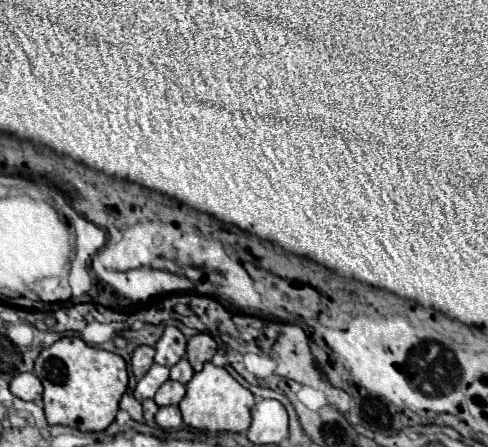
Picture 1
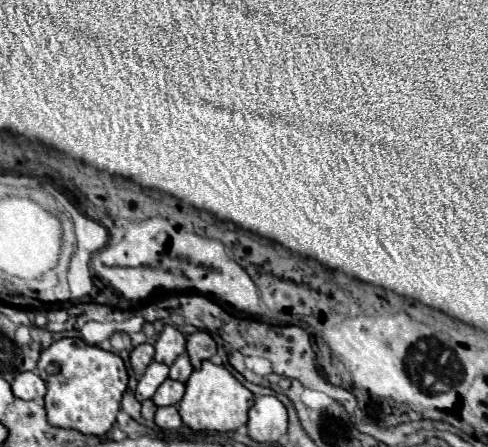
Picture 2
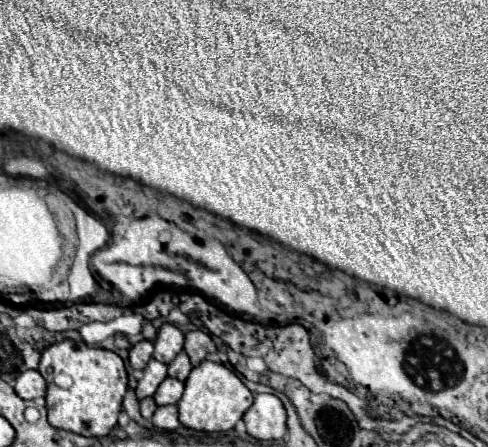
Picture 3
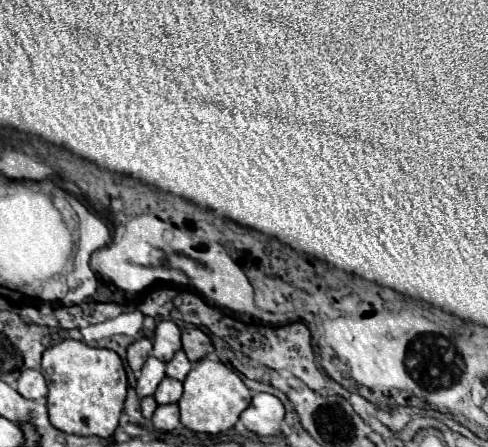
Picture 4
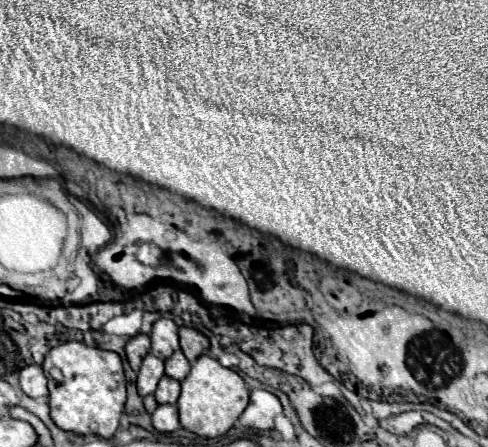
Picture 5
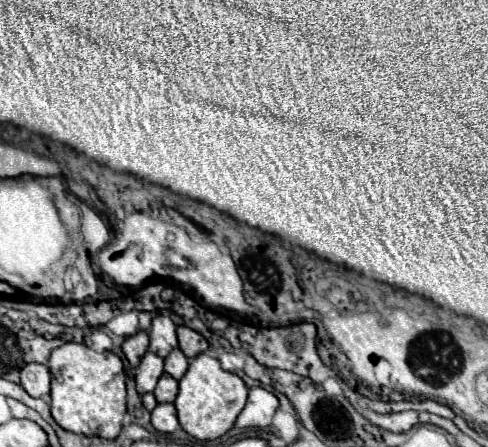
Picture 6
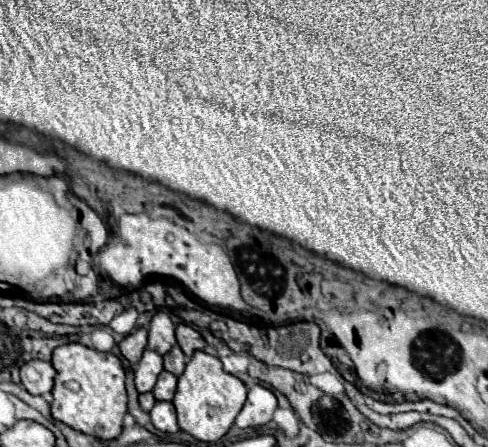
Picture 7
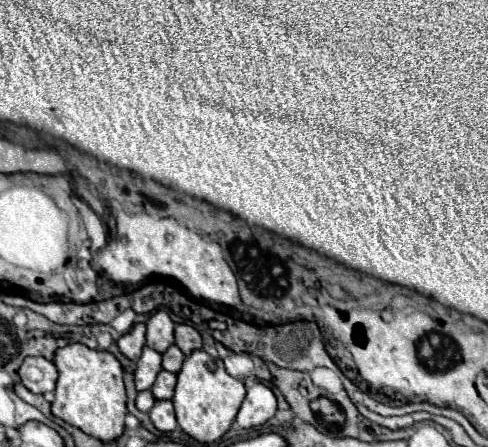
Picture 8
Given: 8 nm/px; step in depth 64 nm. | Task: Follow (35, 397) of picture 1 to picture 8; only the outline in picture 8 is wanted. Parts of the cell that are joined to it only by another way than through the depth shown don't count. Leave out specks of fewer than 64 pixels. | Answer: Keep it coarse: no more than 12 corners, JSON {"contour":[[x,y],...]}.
{"contour":[[40,356],[26,358],[18,374],[34,394],[56,386],[54,362]]}

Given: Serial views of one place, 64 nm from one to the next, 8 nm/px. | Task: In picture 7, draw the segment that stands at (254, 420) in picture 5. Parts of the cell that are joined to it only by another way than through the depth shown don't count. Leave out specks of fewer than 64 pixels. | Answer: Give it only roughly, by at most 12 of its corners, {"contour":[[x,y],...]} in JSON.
{"contour":[[256,384],[236,416],[238,428],[264,426],[278,408],[276,396]]}

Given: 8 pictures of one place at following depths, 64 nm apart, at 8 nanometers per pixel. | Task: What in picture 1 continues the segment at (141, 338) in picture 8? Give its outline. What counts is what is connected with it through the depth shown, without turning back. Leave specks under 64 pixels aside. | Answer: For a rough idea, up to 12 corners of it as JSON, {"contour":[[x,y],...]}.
{"contour":[[138,346],[132,372],[140,380],[154,364],[154,348]]}

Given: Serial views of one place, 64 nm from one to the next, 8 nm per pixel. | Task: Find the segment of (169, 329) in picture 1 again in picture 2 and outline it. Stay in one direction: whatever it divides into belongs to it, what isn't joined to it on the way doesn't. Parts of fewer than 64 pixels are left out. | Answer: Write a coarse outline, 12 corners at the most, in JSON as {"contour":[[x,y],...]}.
{"contour":[[166,324],[154,360],[170,366],[186,352],[186,336]]}

